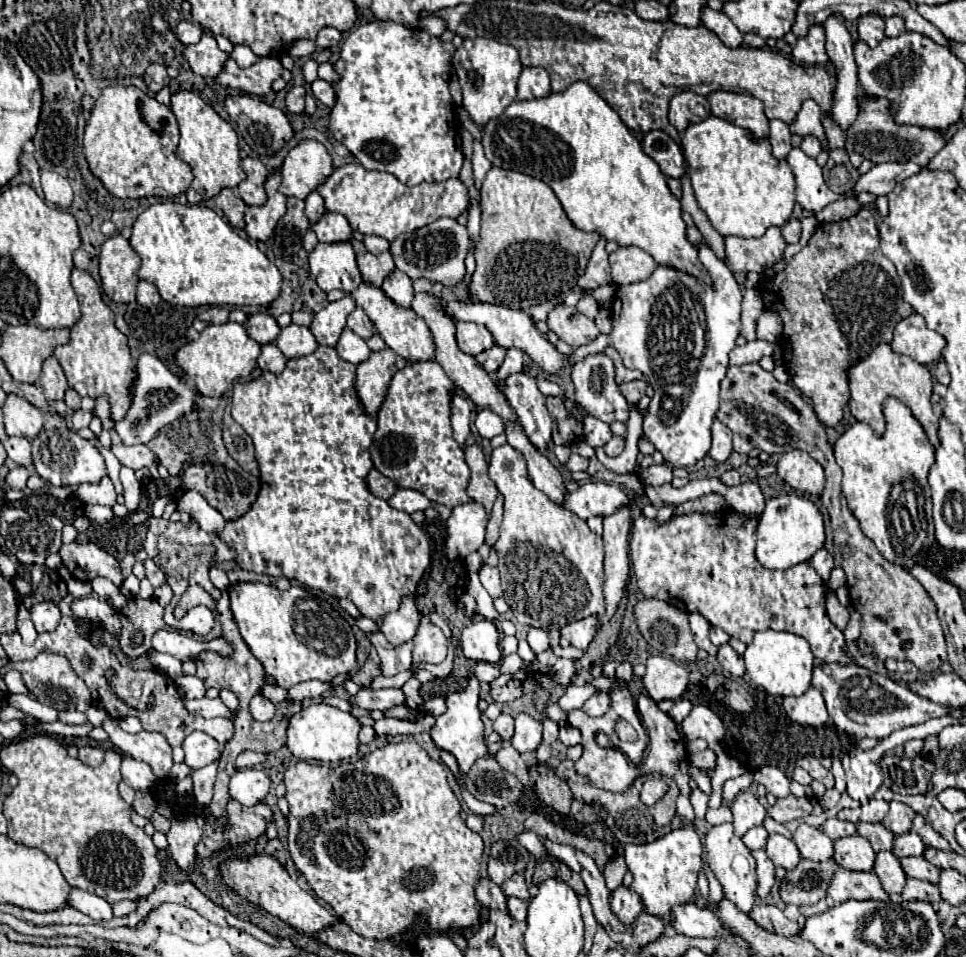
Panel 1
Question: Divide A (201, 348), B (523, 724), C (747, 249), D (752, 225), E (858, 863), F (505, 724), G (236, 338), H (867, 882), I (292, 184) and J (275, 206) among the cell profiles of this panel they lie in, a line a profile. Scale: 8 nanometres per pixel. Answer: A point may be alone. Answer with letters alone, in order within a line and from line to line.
A G
B
C
D
E
F
H
I
J

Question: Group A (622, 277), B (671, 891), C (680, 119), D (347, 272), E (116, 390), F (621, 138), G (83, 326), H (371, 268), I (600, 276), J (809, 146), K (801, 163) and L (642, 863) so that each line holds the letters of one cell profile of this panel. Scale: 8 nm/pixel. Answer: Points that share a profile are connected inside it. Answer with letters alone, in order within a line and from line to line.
A
B L
C
D
E G
F
H
I
J
K

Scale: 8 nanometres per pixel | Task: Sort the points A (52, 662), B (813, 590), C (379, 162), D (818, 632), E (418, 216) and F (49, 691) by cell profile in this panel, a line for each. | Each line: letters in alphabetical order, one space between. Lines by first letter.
A F
B D
C
E

